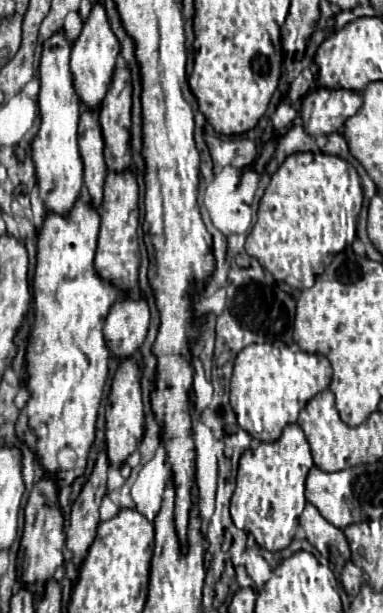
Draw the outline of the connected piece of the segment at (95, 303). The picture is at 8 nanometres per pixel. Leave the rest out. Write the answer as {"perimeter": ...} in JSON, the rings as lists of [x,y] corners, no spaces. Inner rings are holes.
{"perimeter":[[[81,198],[67,216],[45,214],[37,230],[37,264],[33,276],[35,326],[33,344],[25,358],[29,362],[27,384],[33,398],[25,404],[17,420],[17,434],[41,458],[45,474],[61,484],[71,484],[85,472],[89,448],[95,440],[95,422],[101,392],[109,372],[109,346],[103,334],[103,322],[119,288],[105,282],[93,264],[99,234],[99,212]],[[61,448],[77,448],[73,470],[63,470],[57,462]]]}

